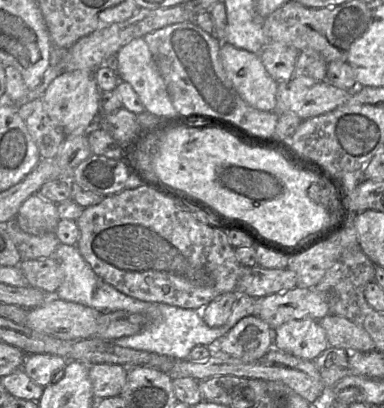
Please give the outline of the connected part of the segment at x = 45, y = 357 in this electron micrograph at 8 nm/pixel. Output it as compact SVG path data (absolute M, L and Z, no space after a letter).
M29 354L25 357L22 369L34 383L44 388L60 380L67 362L65 358L53 354Z

